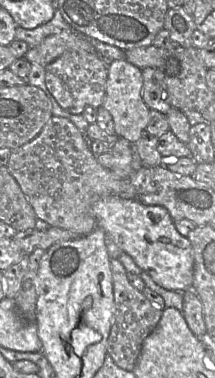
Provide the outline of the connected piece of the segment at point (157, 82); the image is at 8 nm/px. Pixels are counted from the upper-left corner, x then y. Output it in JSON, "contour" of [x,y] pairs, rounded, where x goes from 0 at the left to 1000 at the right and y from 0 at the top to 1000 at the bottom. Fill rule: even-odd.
{"contour":[[[740,180],[660,183],[660,259],[693,288],[777,302],[800,286],[772,206]]]}

